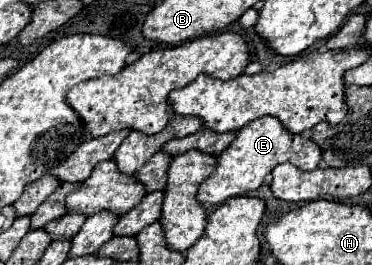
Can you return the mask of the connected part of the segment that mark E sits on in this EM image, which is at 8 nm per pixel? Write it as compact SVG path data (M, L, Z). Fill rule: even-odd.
M262 116L246 124L238 132L236 140L218 156L218 170L214 176L202 182L202 186L198 188L198 200L202 204L222 204L228 198L242 196L262 186L264 178L272 172L272 168L282 162L292 162L302 170L316 170L320 160L322 150L314 140L304 138L302 134L292 134L290 130L286 132L286 128L274 116Z

